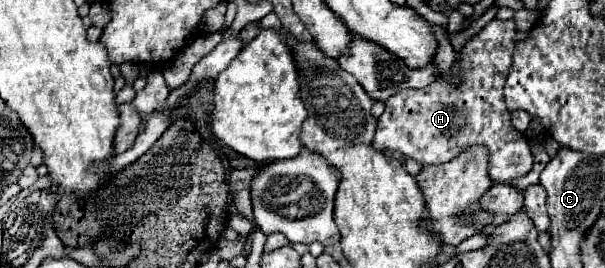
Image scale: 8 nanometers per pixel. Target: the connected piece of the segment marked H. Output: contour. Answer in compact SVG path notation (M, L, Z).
M494 19L474 39L470 39L466 43L466 47L460 51L460 55L456 55L456 57L460 57L462 85L454 87L454 85L446 83L446 77L450 75L450 73L446 73L446 75L440 75L426 89L406 89L402 93L390 97L390 101L386 101L386 111L378 119L374 147L398 151L406 157L416 159L420 165L440 165L440 163L448 163L450 159L454 159L458 153L466 151L468 147L486 145L490 149L490 169L488 171L496 183L508 183L512 179L526 175L532 169L534 155L532 155L524 135L512 127L510 113L504 105L504 93L502 93L508 71L510 71L514 45L516 45L512 39L514 35L516 35L516 29L514 29L512 19L498 21L498 27L496 27L496 19Z

